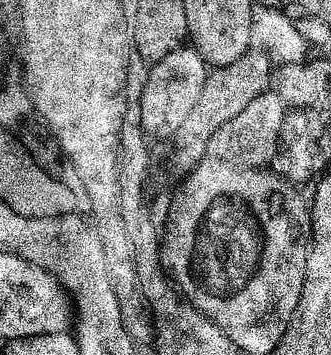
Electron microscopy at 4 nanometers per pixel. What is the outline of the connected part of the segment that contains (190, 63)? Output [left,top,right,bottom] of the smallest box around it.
[138,49,210,135]

